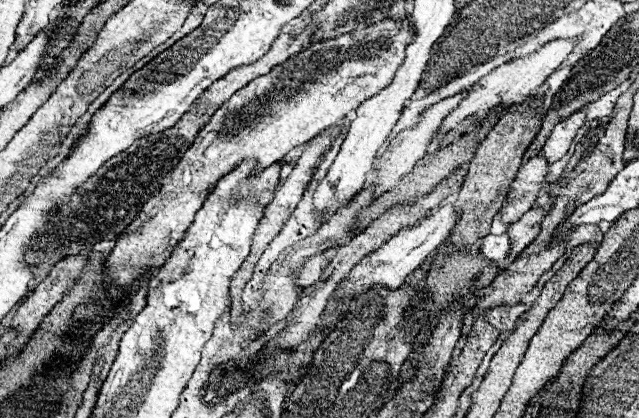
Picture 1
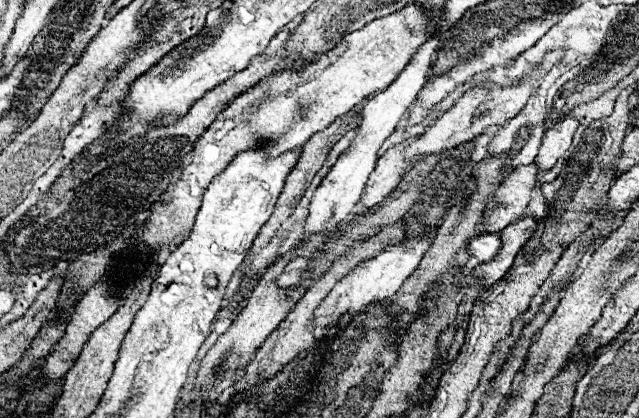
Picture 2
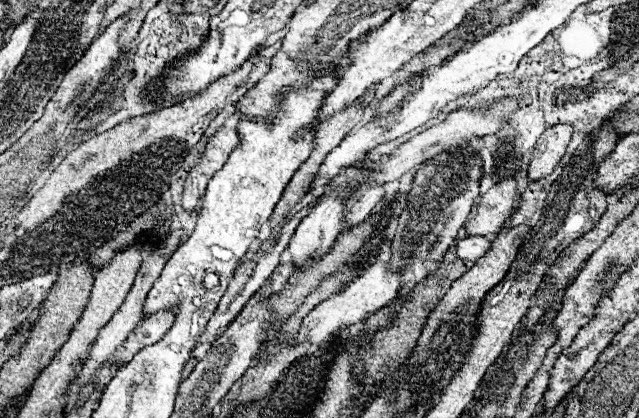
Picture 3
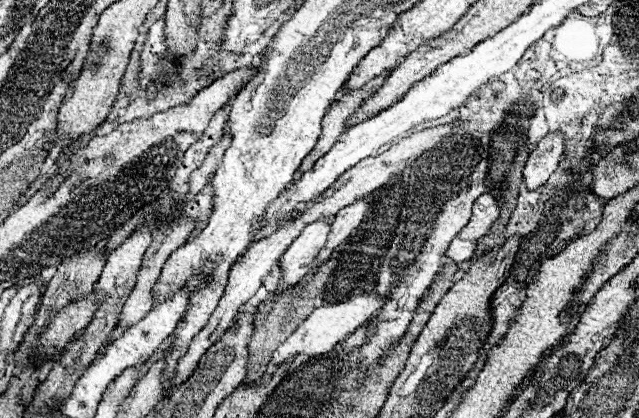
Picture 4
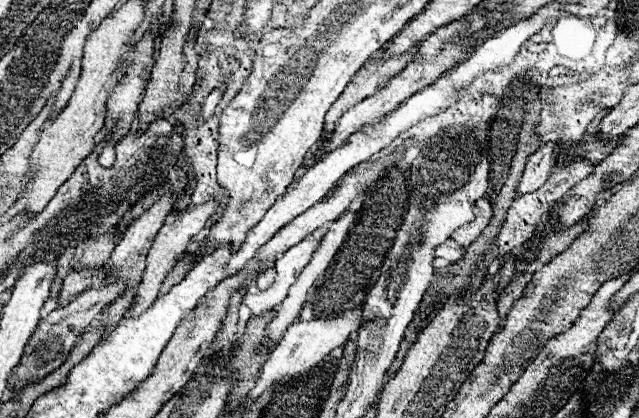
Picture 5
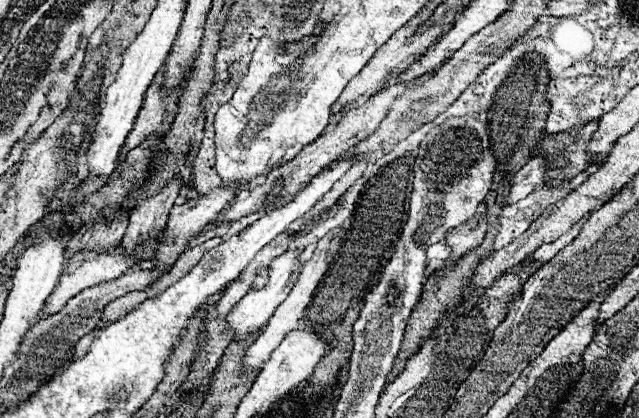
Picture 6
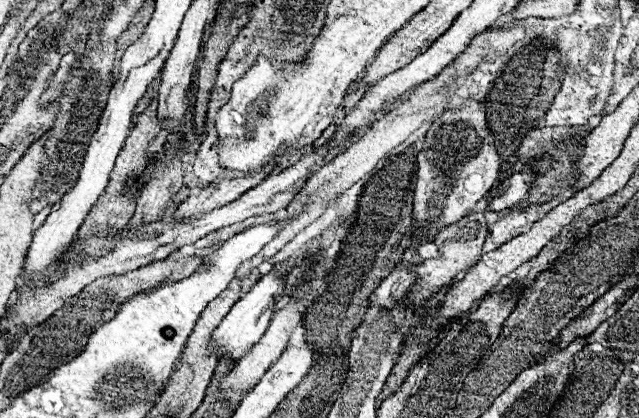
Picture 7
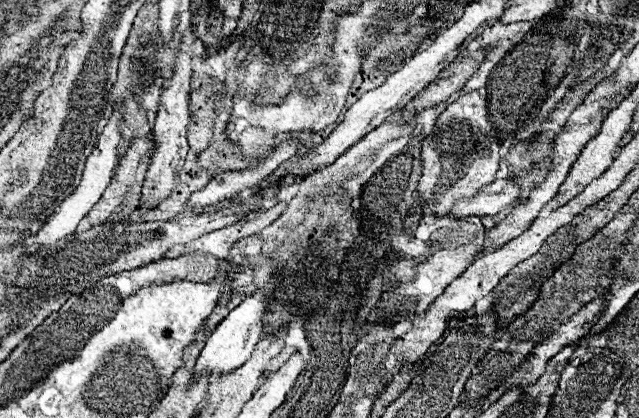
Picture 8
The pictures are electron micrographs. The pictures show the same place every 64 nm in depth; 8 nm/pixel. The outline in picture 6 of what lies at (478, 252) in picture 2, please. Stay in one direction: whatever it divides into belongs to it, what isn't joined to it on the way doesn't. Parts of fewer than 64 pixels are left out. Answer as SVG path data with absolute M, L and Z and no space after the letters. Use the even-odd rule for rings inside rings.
M438 242L434 246L428 248L428 258L440 258L440 260L448 260L450 258L450 246Z

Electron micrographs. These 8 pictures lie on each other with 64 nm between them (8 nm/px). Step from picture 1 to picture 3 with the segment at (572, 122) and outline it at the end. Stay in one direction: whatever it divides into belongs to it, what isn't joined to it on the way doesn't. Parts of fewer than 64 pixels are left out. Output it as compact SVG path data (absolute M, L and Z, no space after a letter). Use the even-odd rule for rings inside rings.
M556 124L544 130L534 148L534 160L528 166L530 182L548 176L558 166L566 146L572 140L572 132L574 132L572 124Z

